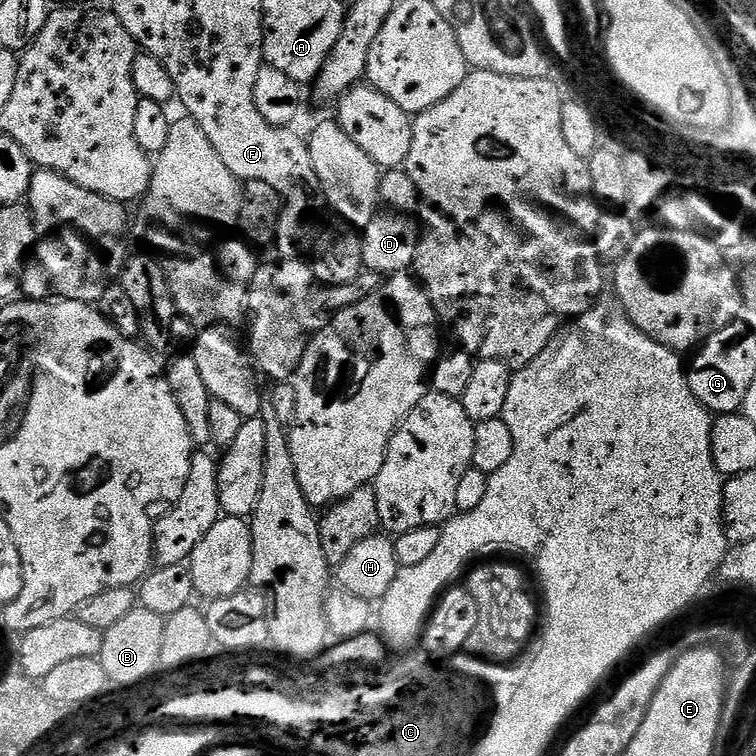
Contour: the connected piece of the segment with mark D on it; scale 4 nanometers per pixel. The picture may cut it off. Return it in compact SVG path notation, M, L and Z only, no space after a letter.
M388 170L380 178L380 203L390 211L385 214L378 214L370 222L368 228L363 229L362 243L364 246L364 267L367 271L378 272L381 274L404 274L409 271L416 263L416 245L418 243L418 224L415 219L411 220L408 216L403 216L400 212L415 213L418 208L418 197L414 182L410 182L407 172L403 170Z

